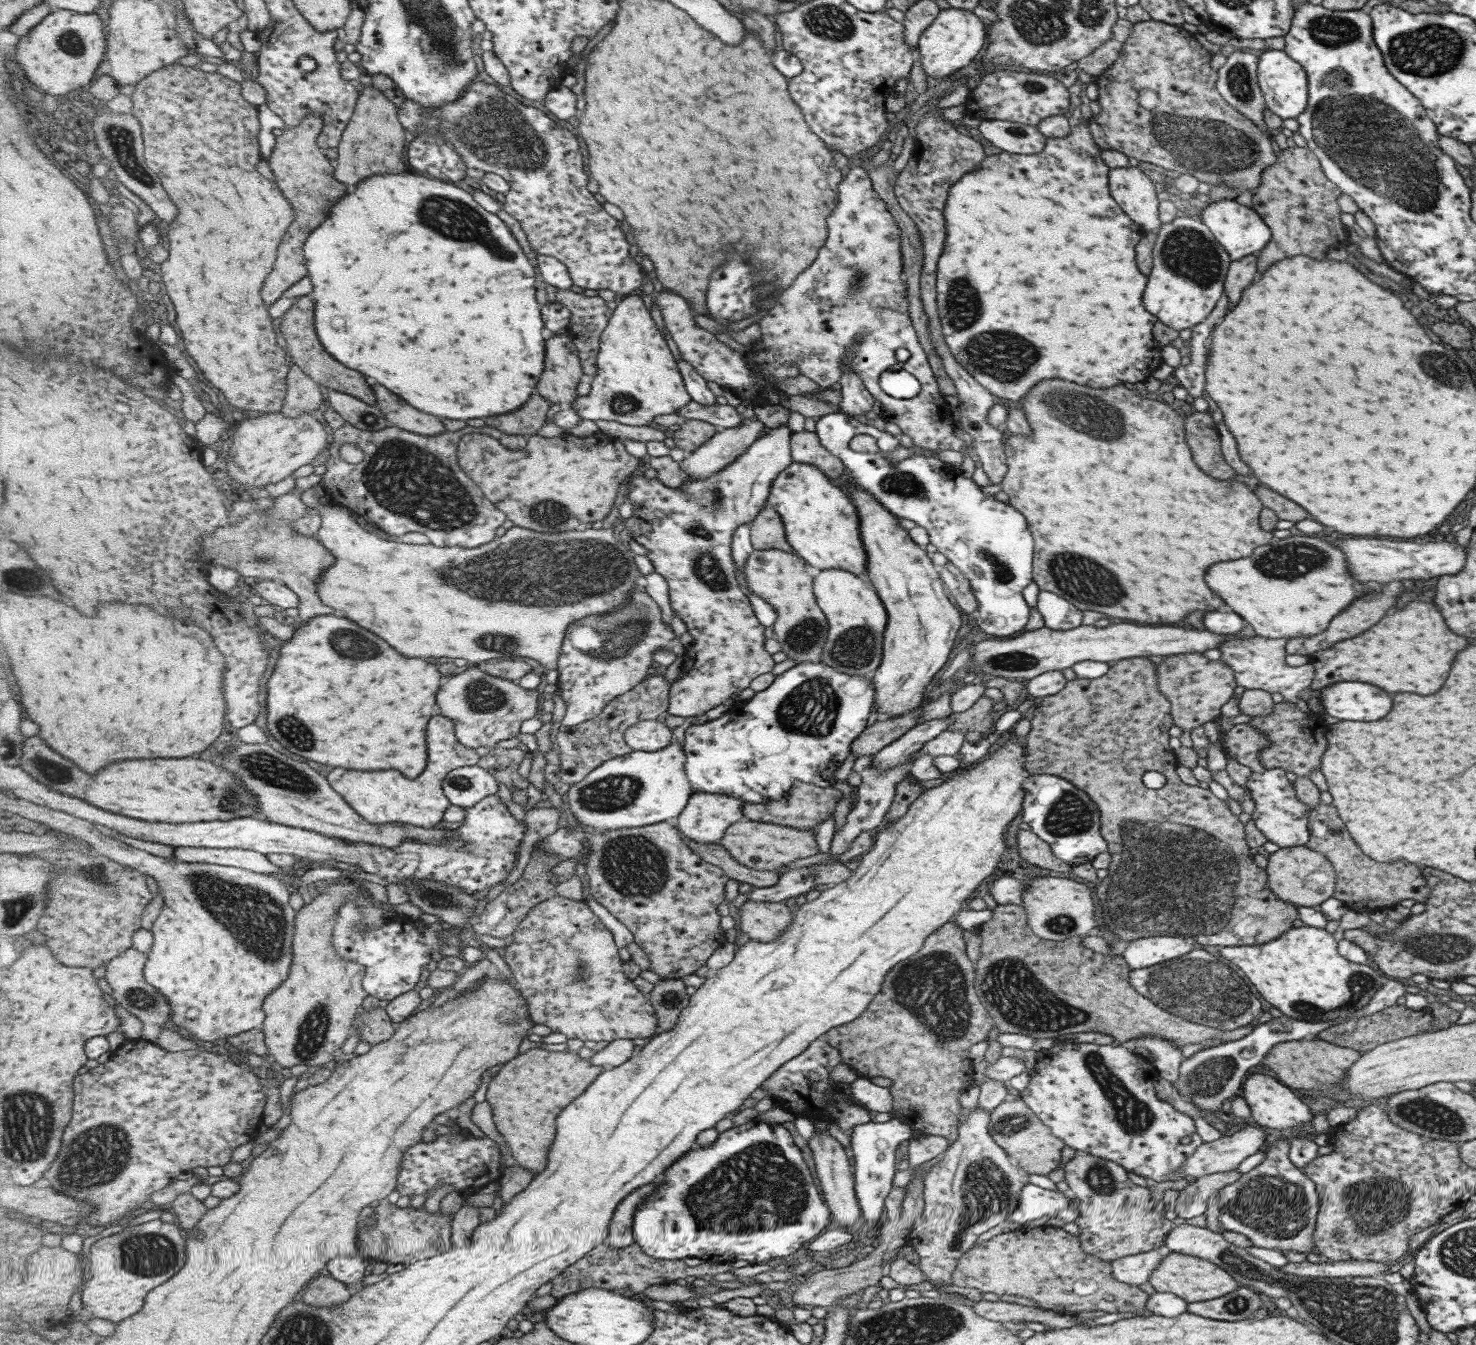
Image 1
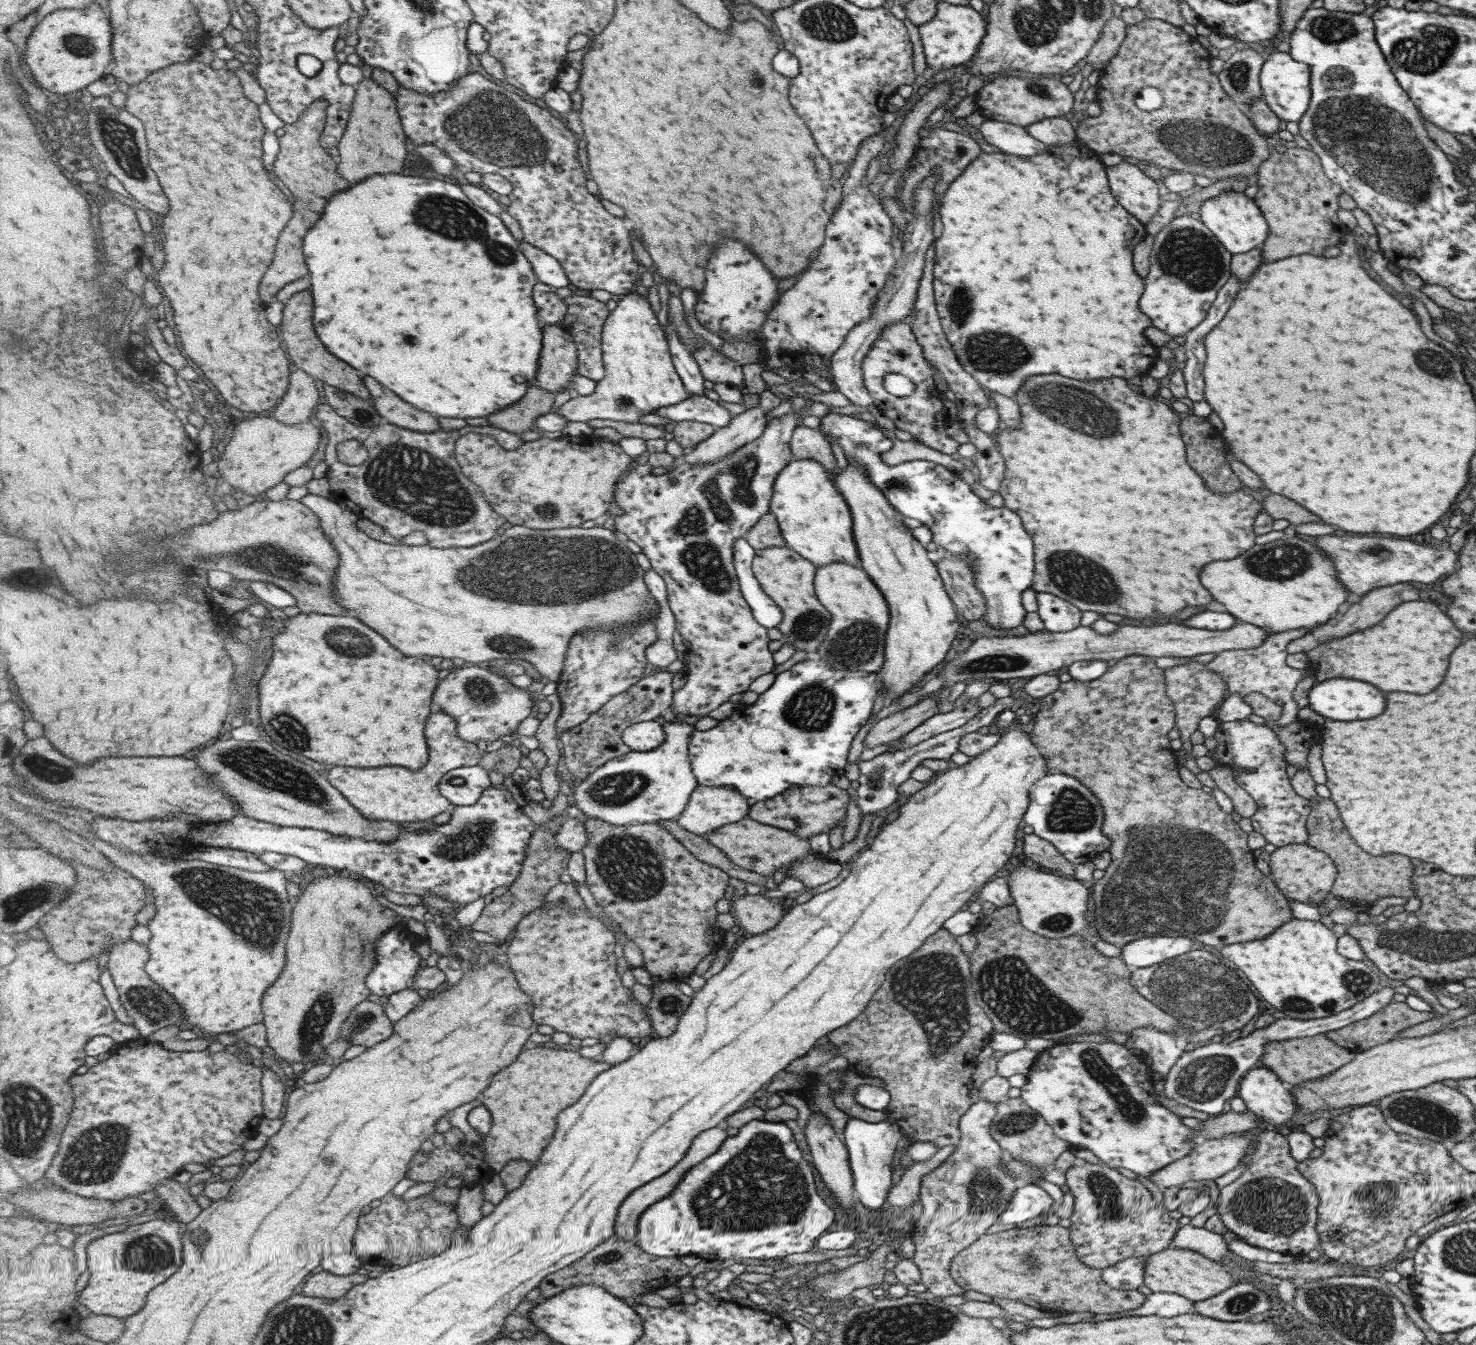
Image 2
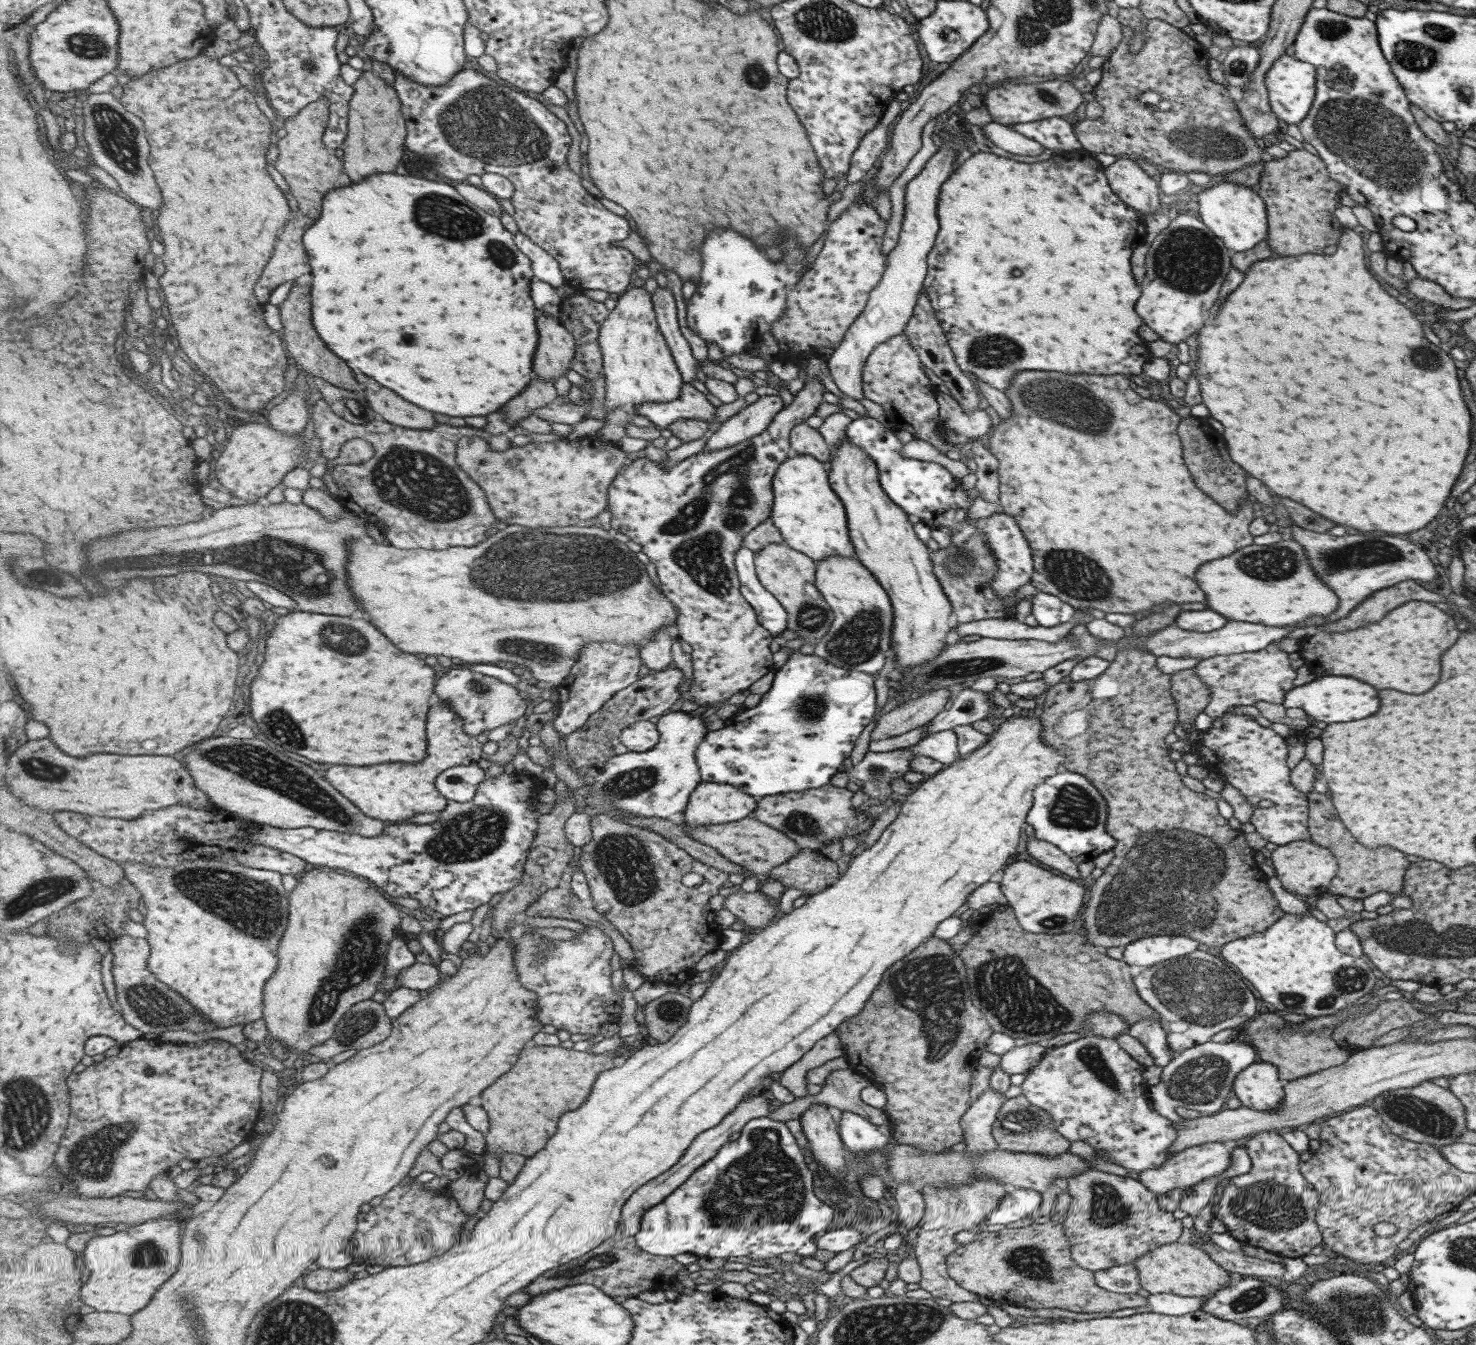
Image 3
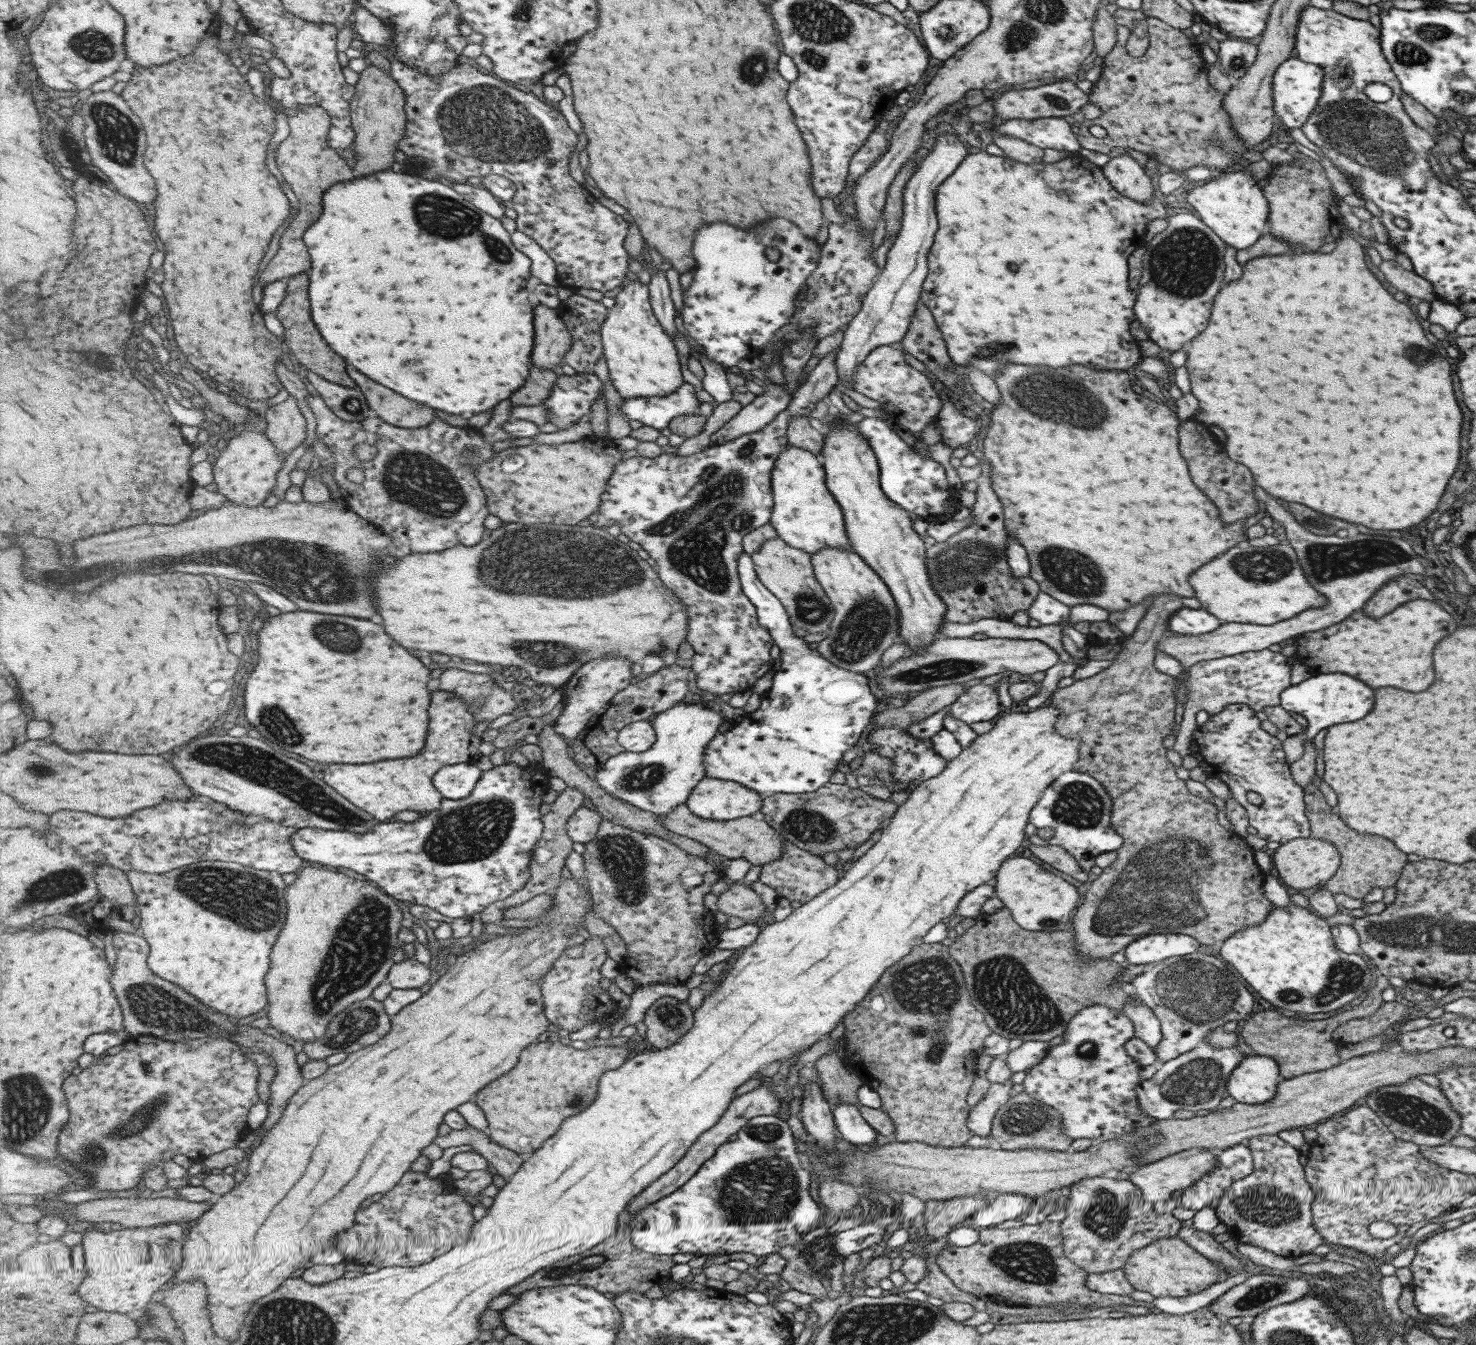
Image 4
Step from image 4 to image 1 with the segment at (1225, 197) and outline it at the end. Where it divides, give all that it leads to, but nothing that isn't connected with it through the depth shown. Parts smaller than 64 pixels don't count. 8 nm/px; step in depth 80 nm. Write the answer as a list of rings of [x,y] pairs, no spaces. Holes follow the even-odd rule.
[[[1223,199],[1209,202],[1199,215],[1201,222],[1212,232],[1215,240],[1222,246],[1231,261],[1242,259],[1243,256],[1257,255],[1265,248],[1269,240],[1270,230],[1252,209],[1239,204],[1234,199]]]

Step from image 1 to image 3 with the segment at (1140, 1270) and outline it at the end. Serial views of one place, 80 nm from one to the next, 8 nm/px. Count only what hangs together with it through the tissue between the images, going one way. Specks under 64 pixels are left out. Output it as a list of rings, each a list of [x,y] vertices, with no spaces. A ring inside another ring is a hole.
[[[1132,1262],[1095,1271],[1094,1281],[1099,1288],[1117,1294],[1136,1293],[1140,1288]]]

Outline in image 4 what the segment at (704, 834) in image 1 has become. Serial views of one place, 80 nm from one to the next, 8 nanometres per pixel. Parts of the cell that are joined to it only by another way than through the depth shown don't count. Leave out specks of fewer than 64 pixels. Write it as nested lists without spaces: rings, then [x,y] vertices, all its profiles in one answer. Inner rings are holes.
[[[706,776],[686,803],[704,819],[735,820],[754,816],[761,806],[761,796],[740,782]]]

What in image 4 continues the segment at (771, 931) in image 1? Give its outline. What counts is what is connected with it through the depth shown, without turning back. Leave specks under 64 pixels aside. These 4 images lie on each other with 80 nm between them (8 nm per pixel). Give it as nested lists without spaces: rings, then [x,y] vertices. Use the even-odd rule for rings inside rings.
[[[734,883],[718,896],[718,907],[729,916],[737,916],[745,922],[765,923],[760,917],[764,905],[759,895],[750,886],[743,883]]]

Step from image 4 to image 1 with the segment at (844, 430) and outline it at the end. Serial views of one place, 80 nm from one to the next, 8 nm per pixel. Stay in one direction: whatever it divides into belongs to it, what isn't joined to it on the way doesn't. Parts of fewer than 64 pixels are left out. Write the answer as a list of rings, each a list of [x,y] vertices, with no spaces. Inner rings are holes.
[[[849,481],[846,483],[849,484],[847,494],[858,516],[859,538],[866,552],[865,574],[887,614],[882,637],[881,661],[873,674],[869,675],[874,690],[873,709],[878,712],[879,719],[896,717],[921,706],[924,699],[923,689],[949,656],[957,631],[961,628],[961,616],[948,600],[942,580],[933,569],[927,553],[909,538],[908,530],[899,525],[898,518],[888,513],[878,500],[859,485]]]

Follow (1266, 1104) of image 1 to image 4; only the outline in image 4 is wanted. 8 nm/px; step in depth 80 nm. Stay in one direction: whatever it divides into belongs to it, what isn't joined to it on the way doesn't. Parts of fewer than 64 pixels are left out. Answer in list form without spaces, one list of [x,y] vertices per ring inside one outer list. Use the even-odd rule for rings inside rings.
[[[1244,1054],[1244,1057],[1235,1065],[1225,1081],[1225,1091],[1228,1097],[1241,1104],[1266,1104],[1275,1096],[1277,1084],[1283,1080],[1278,1076],[1277,1063],[1268,1056]]]

